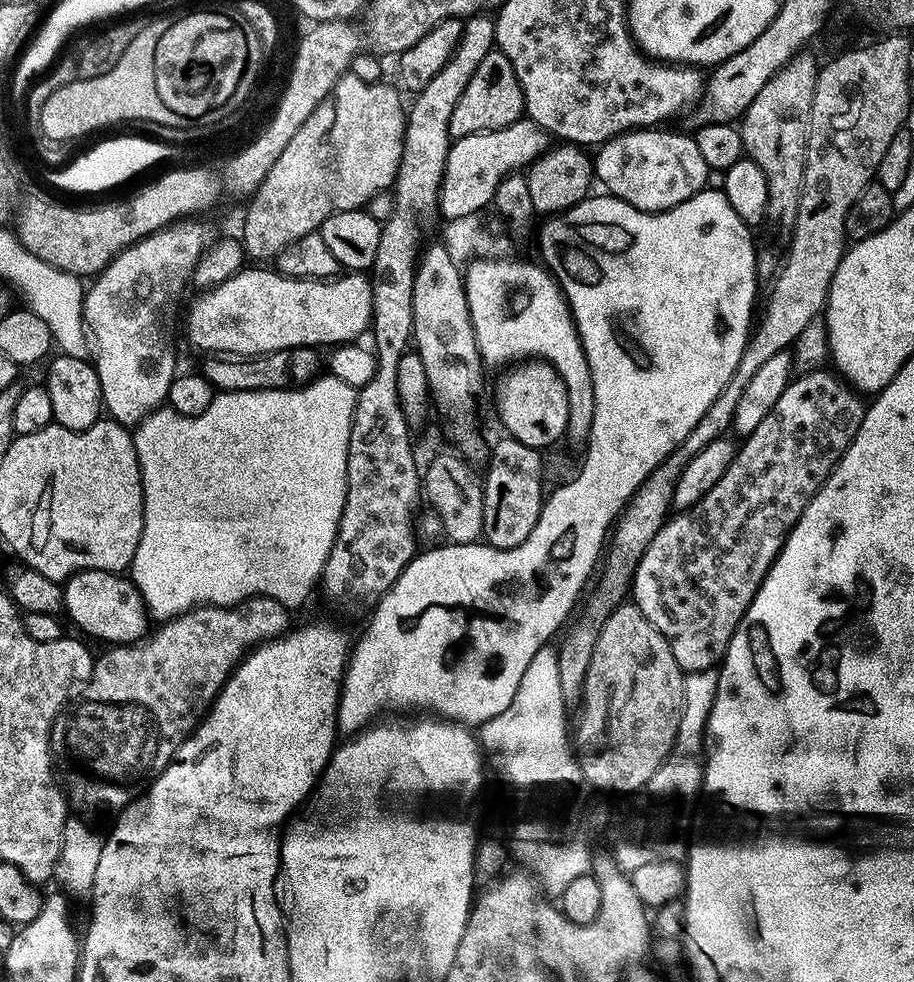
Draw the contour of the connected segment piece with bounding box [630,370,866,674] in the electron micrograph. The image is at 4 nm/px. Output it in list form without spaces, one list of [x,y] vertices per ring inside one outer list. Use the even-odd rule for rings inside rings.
[[[832,370],[789,380],[782,398],[774,402],[774,410],[758,422],[758,430],[743,437],[726,474],[694,506],[669,515],[650,546],[646,546],[632,575],[630,600],[653,626],[662,630],[662,638],[670,642],[670,650],[674,650],[674,658],[686,674],[716,668],[723,661],[730,638],[734,638],[792,527],[855,438],[866,407],[865,401],[859,399],[863,400]]]

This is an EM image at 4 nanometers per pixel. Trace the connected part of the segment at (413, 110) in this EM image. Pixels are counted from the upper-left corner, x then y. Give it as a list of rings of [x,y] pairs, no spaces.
[[[491,15],[469,16],[463,21],[461,38],[456,49],[453,50],[452,57],[442,66],[441,70],[428,80],[428,84],[424,86],[422,91],[415,93],[413,100],[416,101],[410,104],[407,109],[404,125],[404,153],[400,156],[400,170],[396,173],[394,192],[404,192],[404,196],[408,196],[408,192],[420,192],[420,200],[428,200],[428,192],[432,192],[432,188],[440,188],[450,145],[448,127],[450,126],[451,115],[454,113],[458,100],[462,97],[462,92],[466,89],[466,84],[470,82],[470,78],[481,65],[482,58],[494,48],[495,42],[496,21]]]

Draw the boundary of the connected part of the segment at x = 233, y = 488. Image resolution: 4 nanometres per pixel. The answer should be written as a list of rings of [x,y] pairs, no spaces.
[[[331,374],[321,375],[319,378],[313,379],[311,384],[306,384],[302,388],[283,388],[282,390],[258,390],[257,392],[221,392],[215,393],[215,396],[208,408],[200,415],[184,416],[169,406],[161,406],[156,411],[145,416],[139,424],[134,428],[134,439],[136,442],[136,457],[140,463],[140,477],[144,480],[144,525],[142,526],[142,534],[138,542],[138,550],[132,559],[130,569],[130,579],[136,585],[140,597],[144,600],[144,607],[148,609],[148,615],[153,621],[163,622],[173,620],[174,617],[180,616],[184,612],[188,612],[191,608],[199,608],[205,604],[213,604],[219,608],[226,608],[229,604],[240,604],[244,600],[249,600],[251,596],[269,596],[278,602],[282,602],[290,610],[296,610],[299,604],[304,604],[308,600],[308,595],[312,592],[312,587],[317,587],[320,575],[324,573],[326,566],[326,555],[318,554],[318,556],[288,556],[288,536],[293,536],[296,540],[324,540],[331,542],[336,537],[338,530],[338,522],[342,518],[342,510],[346,502],[346,486],[348,479],[346,478],[346,462],[348,461],[348,447],[350,446],[350,430],[352,429],[352,415],[356,409],[356,393],[357,389],[346,386],[346,382],[338,382],[338,378]]]

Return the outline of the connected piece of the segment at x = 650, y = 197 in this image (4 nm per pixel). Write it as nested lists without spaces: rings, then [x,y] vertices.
[[[659,127],[629,130],[599,145],[594,156],[594,176],[619,200],[643,212],[667,212],[686,202],[694,194],[705,191],[710,169],[695,139],[676,132],[660,132]]]

